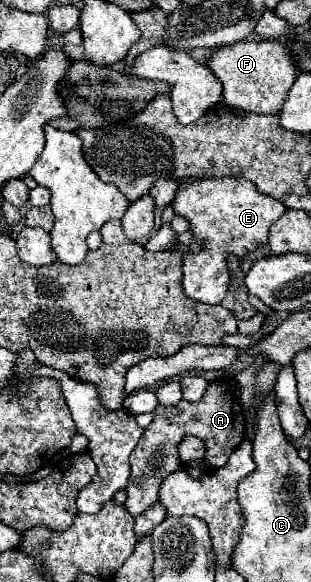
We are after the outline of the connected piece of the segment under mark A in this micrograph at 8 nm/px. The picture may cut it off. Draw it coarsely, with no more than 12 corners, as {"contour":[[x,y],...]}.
{"contour":[[233,382],[199,402],[157,406],[129,462],[125,508],[139,516],[181,470],[197,436],[213,468],[245,440]]}

